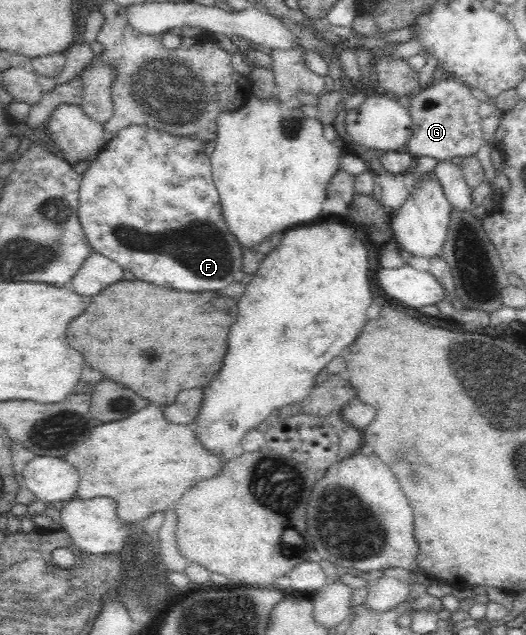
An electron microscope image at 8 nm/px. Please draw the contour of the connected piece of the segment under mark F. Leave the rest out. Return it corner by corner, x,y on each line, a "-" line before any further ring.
146,124
130,125
106,143
101,152
93,158
86,171
81,174
79,187
78,219
93,251
119,263
123,270
131,271
139,280
142,279
160,287
178,289
178,291
225,291
231,284
240,282
243,278
242,246
237,239
234,239
235,235
230,233
222,219
221,202
214,183
210,156
204,152
204,146
205,143
194,137
170,135
163,130
152,129

